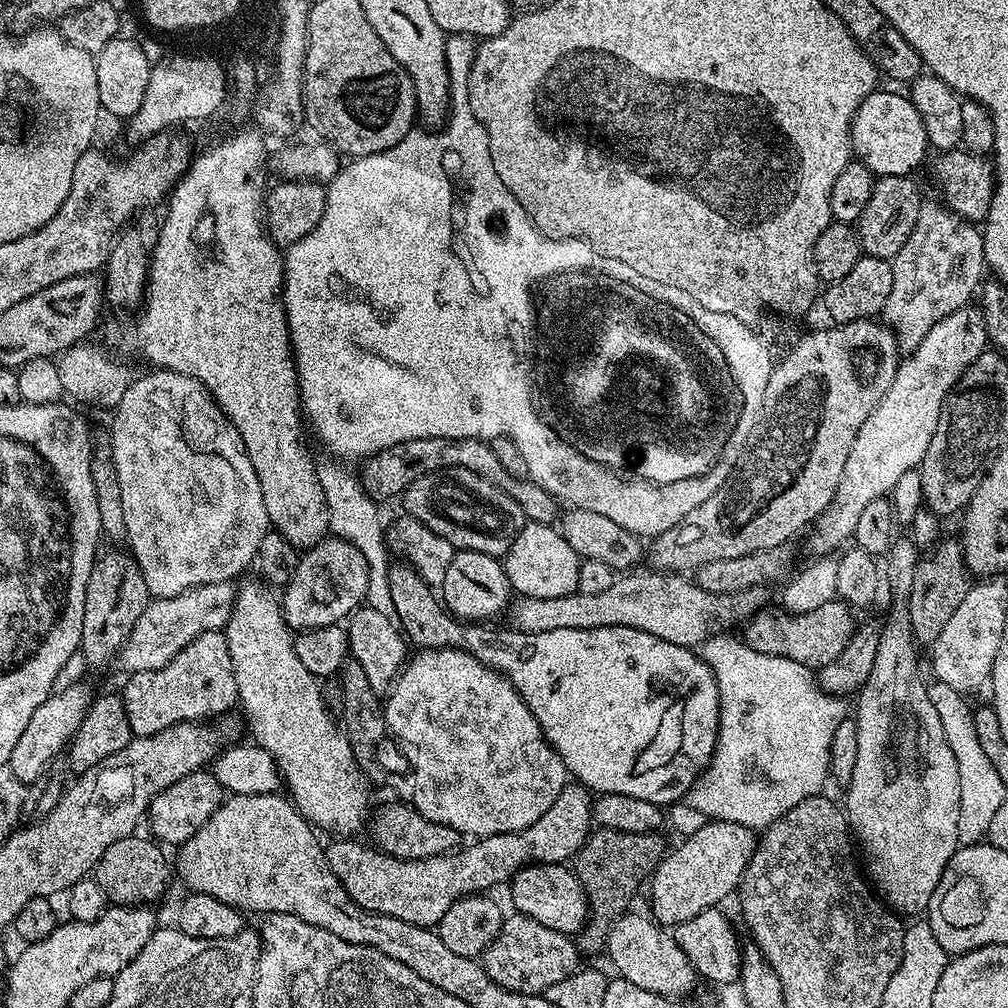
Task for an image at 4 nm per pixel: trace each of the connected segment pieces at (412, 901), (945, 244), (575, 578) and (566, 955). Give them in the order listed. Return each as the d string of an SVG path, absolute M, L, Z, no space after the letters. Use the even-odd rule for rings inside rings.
M569 782L564 785L554 803L542 814L538 821L520 831L479 837L468 847L451 853L435 855L418 860L404 860L392 857L371 845L356 842L354 838L338 838L327 843L325 856L335 877L342 882L343 888L350 894L351 900L360 908L372 913L382 913L410 922L423 928L437 927L453 902L466 895L486 892L498 884L511 881L513 874L529 864L561 864L573 859L585 845L592 832L592 796L583 785Z
M925 199L920 206L918 222L906 238L906 246L892 259L894 286L882 313L883 323L896 335L901 353L916 349L930 334L930 328L946 314L965 307L977 295L986 274L984 233L973 221L951 212L939 199Z
M525 523L512 538L512 545L502 557L508 584L517 597L562 598L577 591L580 584L580 564L582 557L566 542L559 527L550 524Z
M512 914L500 927L496 941L484 951L482 963L486 974L498 982L498 986L511 992L539 996L547 993L554 982L562 982L562 978L570 978L570 974L579 972L582 955L569 933L550 930L550 926L542 926L542 922L534 922L529 916Z

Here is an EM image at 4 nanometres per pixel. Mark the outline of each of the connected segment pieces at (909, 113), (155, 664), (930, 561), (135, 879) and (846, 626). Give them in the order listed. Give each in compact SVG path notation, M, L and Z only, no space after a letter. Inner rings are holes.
M877 90L864 99L852 119L852 151L855 159L861 160L872 175L912 176L915 168L930 152L926 126L922 114L912 105L907 95Z
M214 582L186 590L170 598L156 598L142 610L142 618L134 622L134 628L118 653L118 661L125 673L162 670L190 642L202 634L218 632L228 623L236 601L237 585L232 582Z
M943 539L929 552L931 553L926 558L921 557L917 561L907 602L913 639L924 646L930 646L938 638L946 621L950 619L970 587L970 580L966 578L968 570L959 541Z
M140 835L118 838L118 842L114 842L96 863L94 879L98 886L102 886L105 901L113 905L144 906L152 902L148 900L158 899L168 888L170 860L164 857L165 849L155 839Z
M839 598L809 612L789 614L783 610L768 611L757 612L743 625L743 643L762 654L785 656L813 670L825 668L839 658L842 650L846 650L846 646L852 641L858 627L858 620L852 617L853 609Z

